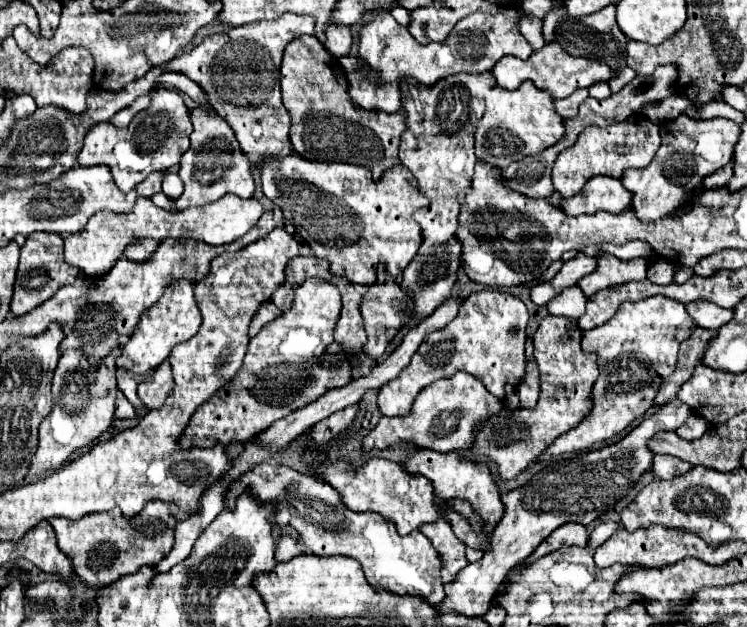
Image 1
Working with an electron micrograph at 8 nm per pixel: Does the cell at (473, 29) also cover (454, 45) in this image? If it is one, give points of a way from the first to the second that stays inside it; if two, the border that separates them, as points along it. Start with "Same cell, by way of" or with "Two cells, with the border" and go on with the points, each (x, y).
Same cell, by way of (469, 44)

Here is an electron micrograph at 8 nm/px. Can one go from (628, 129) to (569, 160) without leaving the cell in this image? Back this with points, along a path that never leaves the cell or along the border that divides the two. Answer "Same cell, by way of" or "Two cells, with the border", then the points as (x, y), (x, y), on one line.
Same cell, by way of (590, 153)

